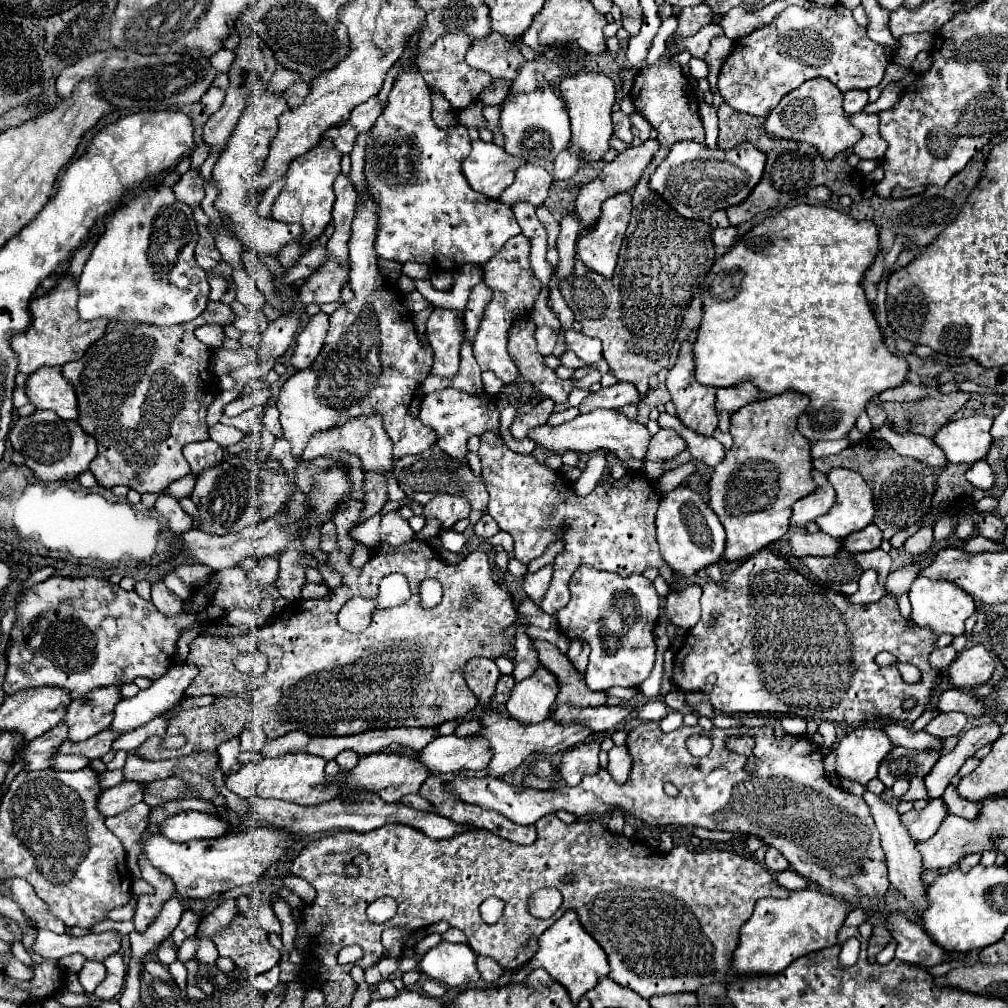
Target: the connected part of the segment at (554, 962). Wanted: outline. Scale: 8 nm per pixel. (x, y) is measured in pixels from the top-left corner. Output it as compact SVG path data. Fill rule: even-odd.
M567 911L539 937L539 951L531 959L531 969L545 969L569 991L573 1003L579 1003L581 995L593 989L601 977L609 975L609 965L603 949L595 939L589 937L589 933L585 933L575 911Z

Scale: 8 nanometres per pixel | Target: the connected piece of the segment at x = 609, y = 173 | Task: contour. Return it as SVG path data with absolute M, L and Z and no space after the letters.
M653 139L641 143L639 147L631 147L631 149L623 151L623 153L619 153L615 161L607 163L607 165L603 167L601 175L599 175L595 181L591 181L591 183L587 183L587 185L581 187L581 191L579 191L577 199L575 199L575 219L581 223L581 233L589 231L589 229L595 225L595 221L599 219L599 213L601 213L601 203L603 203L605 199L609 199L609 197L613 197L613 195L617 195L617 193L631 191L631 189L637 185L639 175L643 173L643 169L647 167L647 163L651 161L651 157L655 155L657 149L659 149L659 143L653 141Z

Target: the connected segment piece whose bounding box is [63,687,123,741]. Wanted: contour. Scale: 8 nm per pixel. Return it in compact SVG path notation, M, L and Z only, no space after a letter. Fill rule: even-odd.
M115 687L95 689L91 701L73 701L63 721L69 725L69 741L83 741L111 725L111 713L115 713L119 701L123 701L123 695Z

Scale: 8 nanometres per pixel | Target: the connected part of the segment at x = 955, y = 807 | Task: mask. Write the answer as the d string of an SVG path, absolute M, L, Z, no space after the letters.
M947 785L943 799L949 807L949 813L965 817L965 819L975 819L977 817L977 803L975 801L967 801L965 797L959 797L957 787L955 785Z

